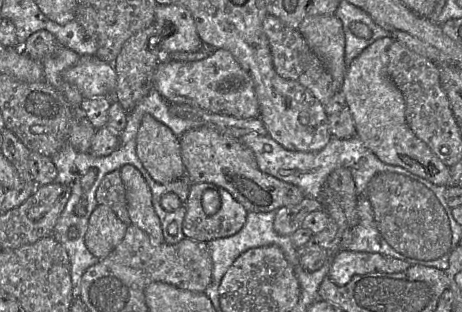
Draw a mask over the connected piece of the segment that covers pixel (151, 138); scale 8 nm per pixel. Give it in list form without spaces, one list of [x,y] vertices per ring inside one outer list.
[[[145,114],[141,120],[136,137],[136,153],[153,180],[160,184],[186,176],[180,139],[150,114]]]

